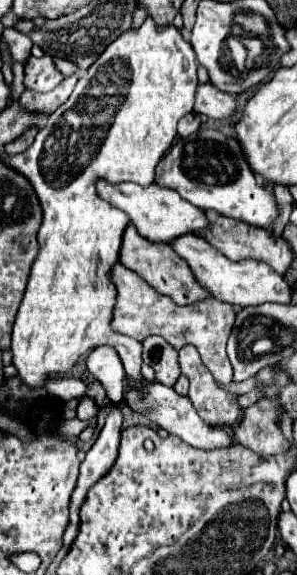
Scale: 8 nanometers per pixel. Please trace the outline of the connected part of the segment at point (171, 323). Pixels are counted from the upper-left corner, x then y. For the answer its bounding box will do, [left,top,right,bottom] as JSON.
[110,262,236,384]

